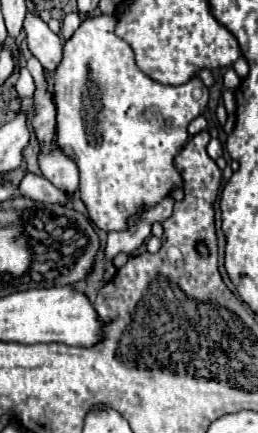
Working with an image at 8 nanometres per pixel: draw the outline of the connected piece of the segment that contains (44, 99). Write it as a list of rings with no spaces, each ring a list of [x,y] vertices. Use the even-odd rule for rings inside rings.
[[[37,58],[27,60],[27,70],[31,72],[35,80],[35,94],[33,94],[33,116],[31,116],[31,126],[37,136],[37,142],[41,146],[43,154],[49,154],[55,150],[55,102],[53,94],[47,88],[45,80],[45,70],[39,64]]]

